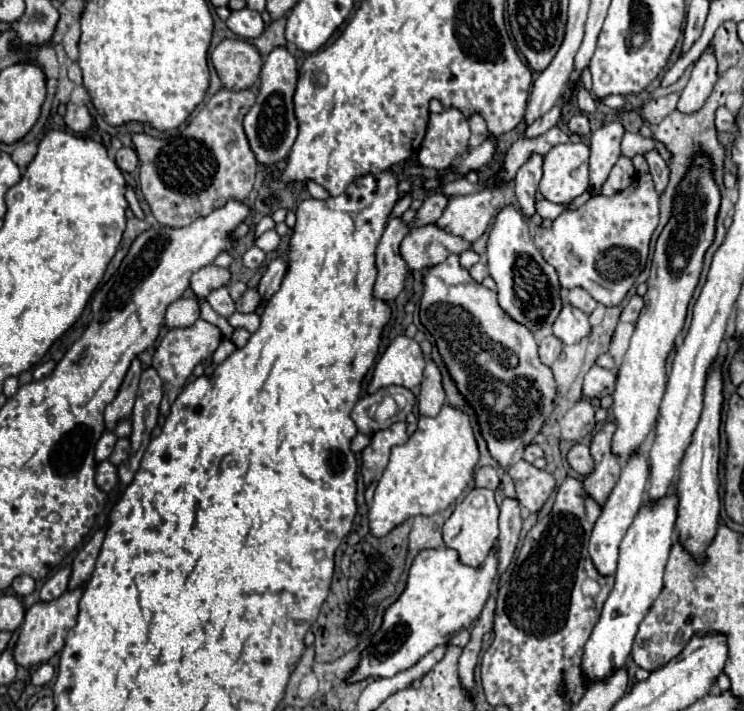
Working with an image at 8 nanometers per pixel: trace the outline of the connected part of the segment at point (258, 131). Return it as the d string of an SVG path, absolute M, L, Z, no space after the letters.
M276 48L266 56L266 64L260 74L260 90L256 96L256 104L250 108L250 112L244 116L244 132L248 138L248 144L264 168L270 168L278 164L280 160L288 158L288 152L292 150L292 144L298 136L298 120L294 114L294 92L296 92L296 80L298 80L298 68L294 56L286 48Z

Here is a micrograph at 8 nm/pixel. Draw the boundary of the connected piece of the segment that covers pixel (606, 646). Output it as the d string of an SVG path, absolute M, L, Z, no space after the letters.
M668 492L660 504L642 504L638 510L632 526L628 528L622 544L620 544L620 558L616 570L614 588L604 604L602 616L592 630L590 640L586 642L584 656L582 656L582 670L594 682L606 678L612 670L626 664L626 658L632 648L632 640L636 636L638 624L648 614L648 608L656 600L662 588L662 574L674 544L676 532L676 516L678 516L678 492Z

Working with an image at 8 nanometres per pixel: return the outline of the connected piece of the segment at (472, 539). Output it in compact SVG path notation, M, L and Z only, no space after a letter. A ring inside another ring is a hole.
M474 488L444 522L444 544L458 552L462 564L478 568L498 540L498 516L500 508L494 500L494 492L486 488Z

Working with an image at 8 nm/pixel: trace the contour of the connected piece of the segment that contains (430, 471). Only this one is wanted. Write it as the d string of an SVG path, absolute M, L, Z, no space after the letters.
M444 404L438 416L420 416L410 440L404 446L392 448L390 462L376 486L368 514L372 534L386 536L410 516L430 516L448 508L472 480L478 456L478 444L466 412Z

